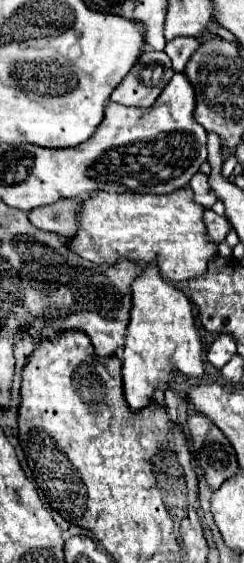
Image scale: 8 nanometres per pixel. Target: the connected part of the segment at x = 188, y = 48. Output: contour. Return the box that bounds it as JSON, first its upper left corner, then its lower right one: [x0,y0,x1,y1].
[165,38,201,72]

